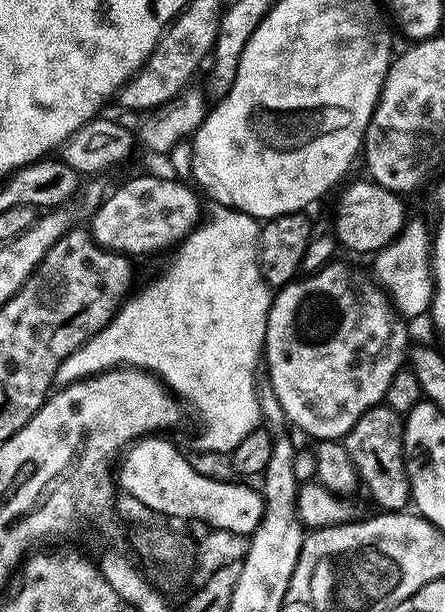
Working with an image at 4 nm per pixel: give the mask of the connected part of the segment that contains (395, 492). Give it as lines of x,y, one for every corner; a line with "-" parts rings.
386,404
373,405
348,431
344,444
358,472
363,490
370,492
372,500
382,511
402,511
411,504
410,480
406,470
406,456
402,446
403,414
392,411

